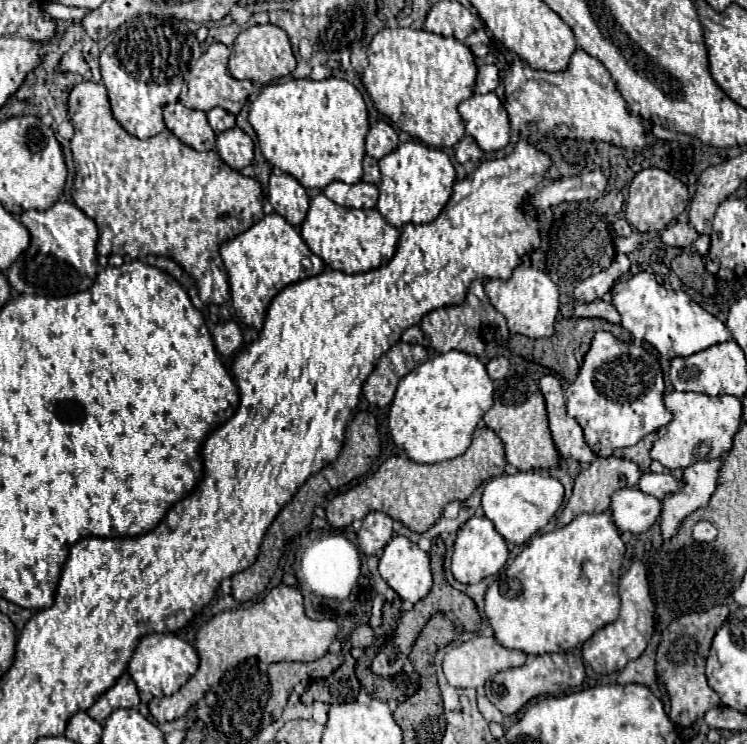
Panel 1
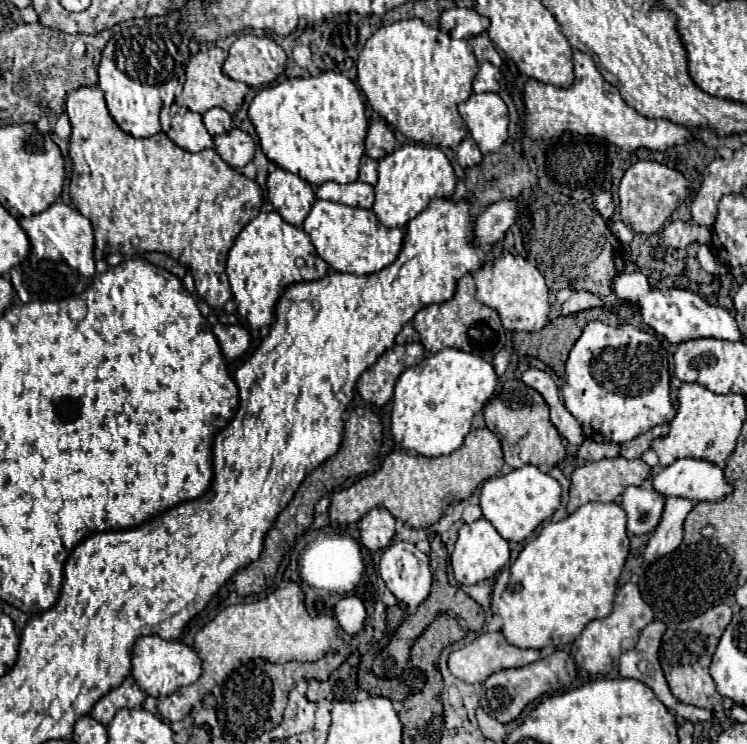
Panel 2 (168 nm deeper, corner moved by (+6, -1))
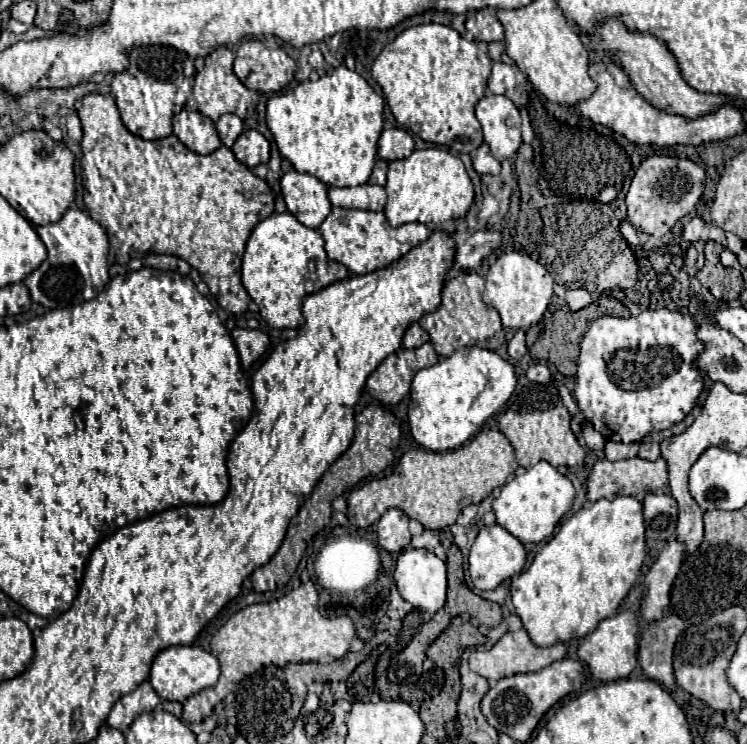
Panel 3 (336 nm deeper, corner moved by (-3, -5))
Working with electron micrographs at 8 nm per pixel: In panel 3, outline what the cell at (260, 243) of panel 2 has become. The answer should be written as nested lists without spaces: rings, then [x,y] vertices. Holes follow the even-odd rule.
[[[272,213],[260,221],[250,233],[242,257],[242,285],[248,295],[258,303],[262,319],[270,327],[300,327],[304,325],[302,301],[306,295],[316,293],[336,279],[348,279],[350,271],[336,261],[330,261],[324,251],[324,239],[318,229],[304,227],[292,213]]]

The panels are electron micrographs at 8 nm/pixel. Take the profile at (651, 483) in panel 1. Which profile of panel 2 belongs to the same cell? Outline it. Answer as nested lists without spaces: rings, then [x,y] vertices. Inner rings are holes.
[[[677,459],[673,465],[661,469],[657,475],[651,477],[651,487],[661,493],[663,497],[685,497],[691,501],[721,501],[731,489],[731,485],[723,477],[723,469],[715,467],[713,463],[699,461],[699,459]]]

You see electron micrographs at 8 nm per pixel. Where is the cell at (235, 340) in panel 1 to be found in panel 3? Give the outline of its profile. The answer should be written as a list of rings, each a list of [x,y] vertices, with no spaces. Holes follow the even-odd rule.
[[[234,329],[232,339],[240,353],[242,367],[250,367],[266,351],[266,345],[268,345],[268,335],[252,329]]]

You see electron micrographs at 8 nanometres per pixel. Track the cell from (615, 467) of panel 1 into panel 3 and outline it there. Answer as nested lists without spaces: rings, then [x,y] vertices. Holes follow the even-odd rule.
[[[640,457],[620,459],[620,461],[600,459],[592,467],[592,473],[586,481],[590,501],[598,501],[602,497],[612,499],[616,495],[634,495],[634,497],[644,499],[648,493],[654,493],[654,491],[662,489],[666,483],[668,483],[668,467],[666,467],[666,461],[662,457],[658,457],[656,461],[646,461],[646,459],[640,459]]]

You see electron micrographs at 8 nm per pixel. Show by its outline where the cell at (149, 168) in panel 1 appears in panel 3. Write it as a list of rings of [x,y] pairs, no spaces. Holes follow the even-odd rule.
[[[90,93],[80,101],[78,117],[82,121],[82,167],[84,175],[96,177],[90,169],[98,167],[100,183],[94,187],[84,187],[84,203],[90,211],[90,217],[96,219],[108,233],[110,264],[128,265],[130,259],[142,257],[146,253],[168,253],[188,261],[210,287],[210,293],[216,295],[220,307],[234,316],[245,313],[250,305],[250,295],[240,281],[240,263],[244,255],[246,241],[252,229],[274,213],[274,197],[268,183],[256,177],[246,165],[242,165],[228,147],[218,147],[210,155],[198,155],[188,151],[176,135],[170,135],[160,141],[144,141],[138,135],[132,135],[118,113],[112,95]]]

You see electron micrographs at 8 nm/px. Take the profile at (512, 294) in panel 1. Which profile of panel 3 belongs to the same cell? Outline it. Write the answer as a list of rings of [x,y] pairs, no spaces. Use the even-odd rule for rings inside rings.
[[[518,251],[504,253],[490,265],[490,271],[486,275],[484,303],[500,313],[504,327],[528,329],[530,325],[542,319],[552,297],[552,285],[554,285],[552,275],[548,275],[548,271],[538,261]]]

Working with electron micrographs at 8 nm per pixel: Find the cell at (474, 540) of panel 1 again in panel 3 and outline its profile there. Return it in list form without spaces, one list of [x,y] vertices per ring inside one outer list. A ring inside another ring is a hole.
[[[494,525],[494,527],[482,527],[472,549],[470,549],[470,577],[476,589],[496,589],[502,581],[510,579],[512,575],[520,573],[526,565],[526,549],[524,545],[512,535],[508,533],[504,527]]]

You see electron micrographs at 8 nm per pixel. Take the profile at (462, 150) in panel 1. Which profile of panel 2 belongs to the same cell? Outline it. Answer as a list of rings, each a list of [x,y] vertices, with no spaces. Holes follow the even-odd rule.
[[[467,135],[457,147],[457,163],[461,167],[473,167],[473,165],[481,163],[481,151],[479,151],[477,143],[471,139],[471,135]]]

